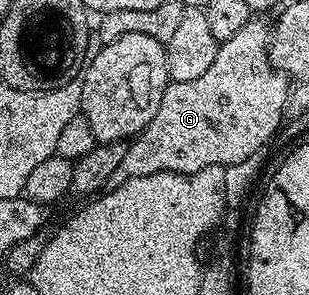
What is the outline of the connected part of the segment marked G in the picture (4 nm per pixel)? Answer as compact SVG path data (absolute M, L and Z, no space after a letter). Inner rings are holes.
M263 21L248 22L246 28L230 36L230 40L219 43L214 64L210 64L210 69L198 76L198 80L169 81L162 104L158 104L158 112L154 112L154 120L150 120L150 124L146 124L146 128L127 145L122 164L118 164L114 176L110 176L108 190L116 190L126 180L138 176L154 176L158 172L193 174L202 172L202 168L238 164L261 153L259 150L275 136L280 121L285 121L290 79L287 74L281 74L268 58L270 30L260 22Z

